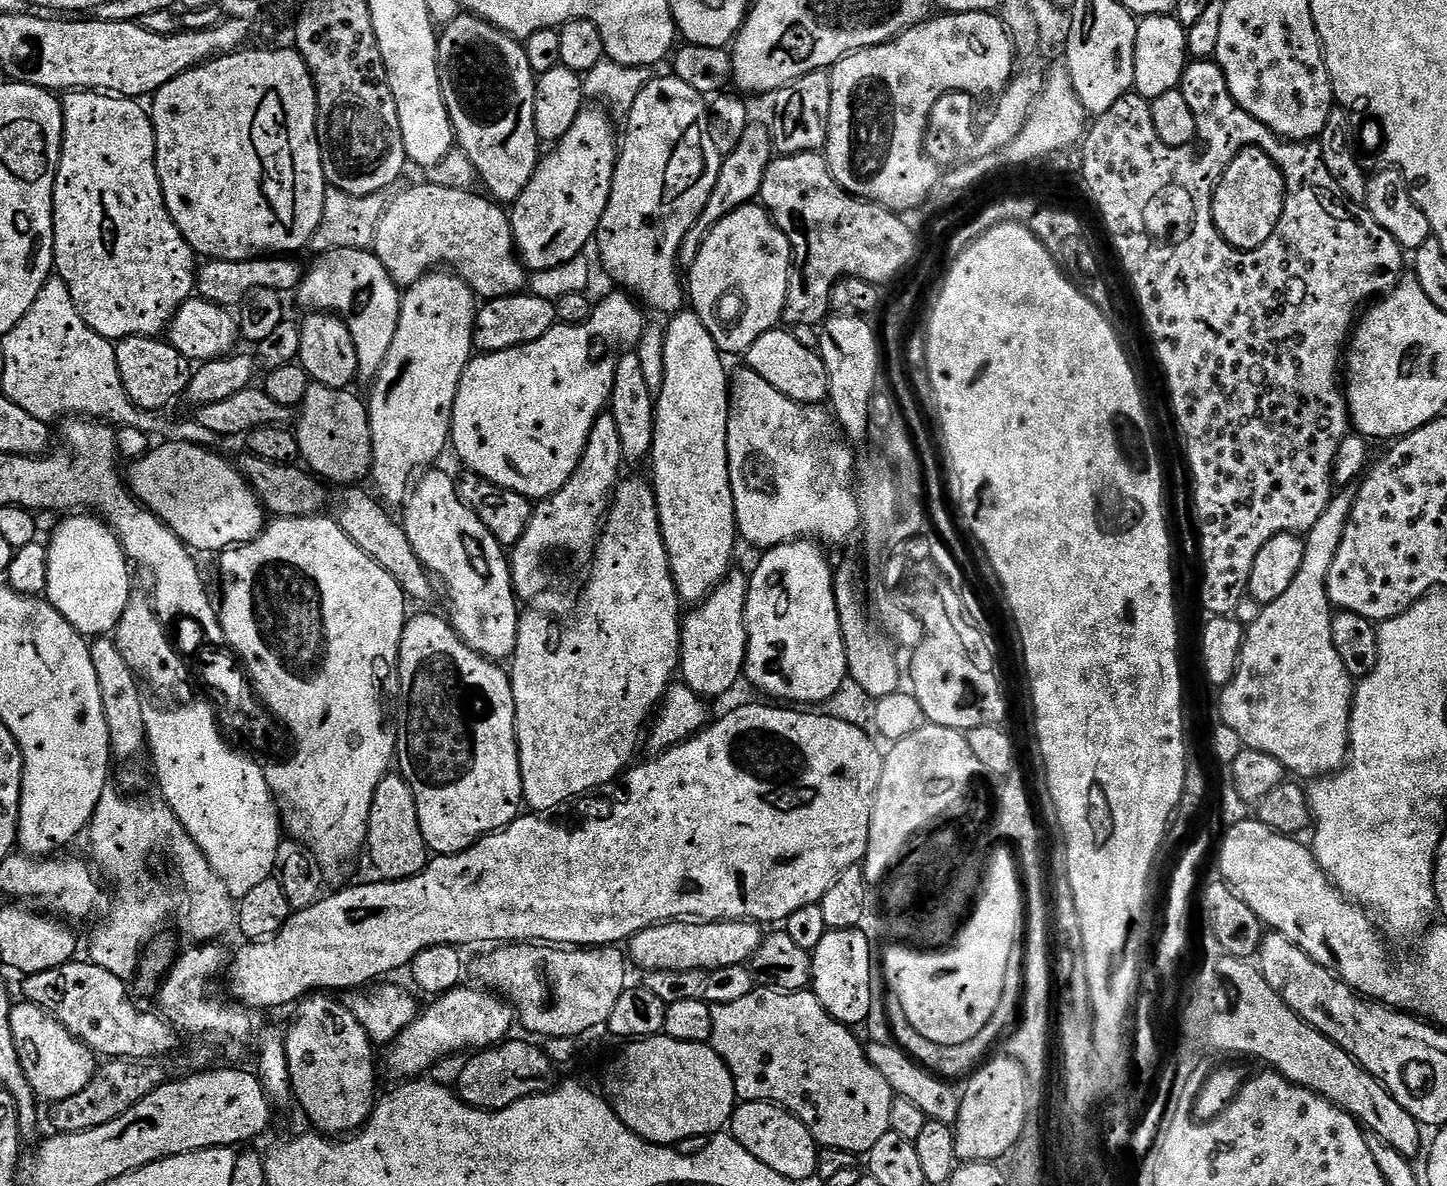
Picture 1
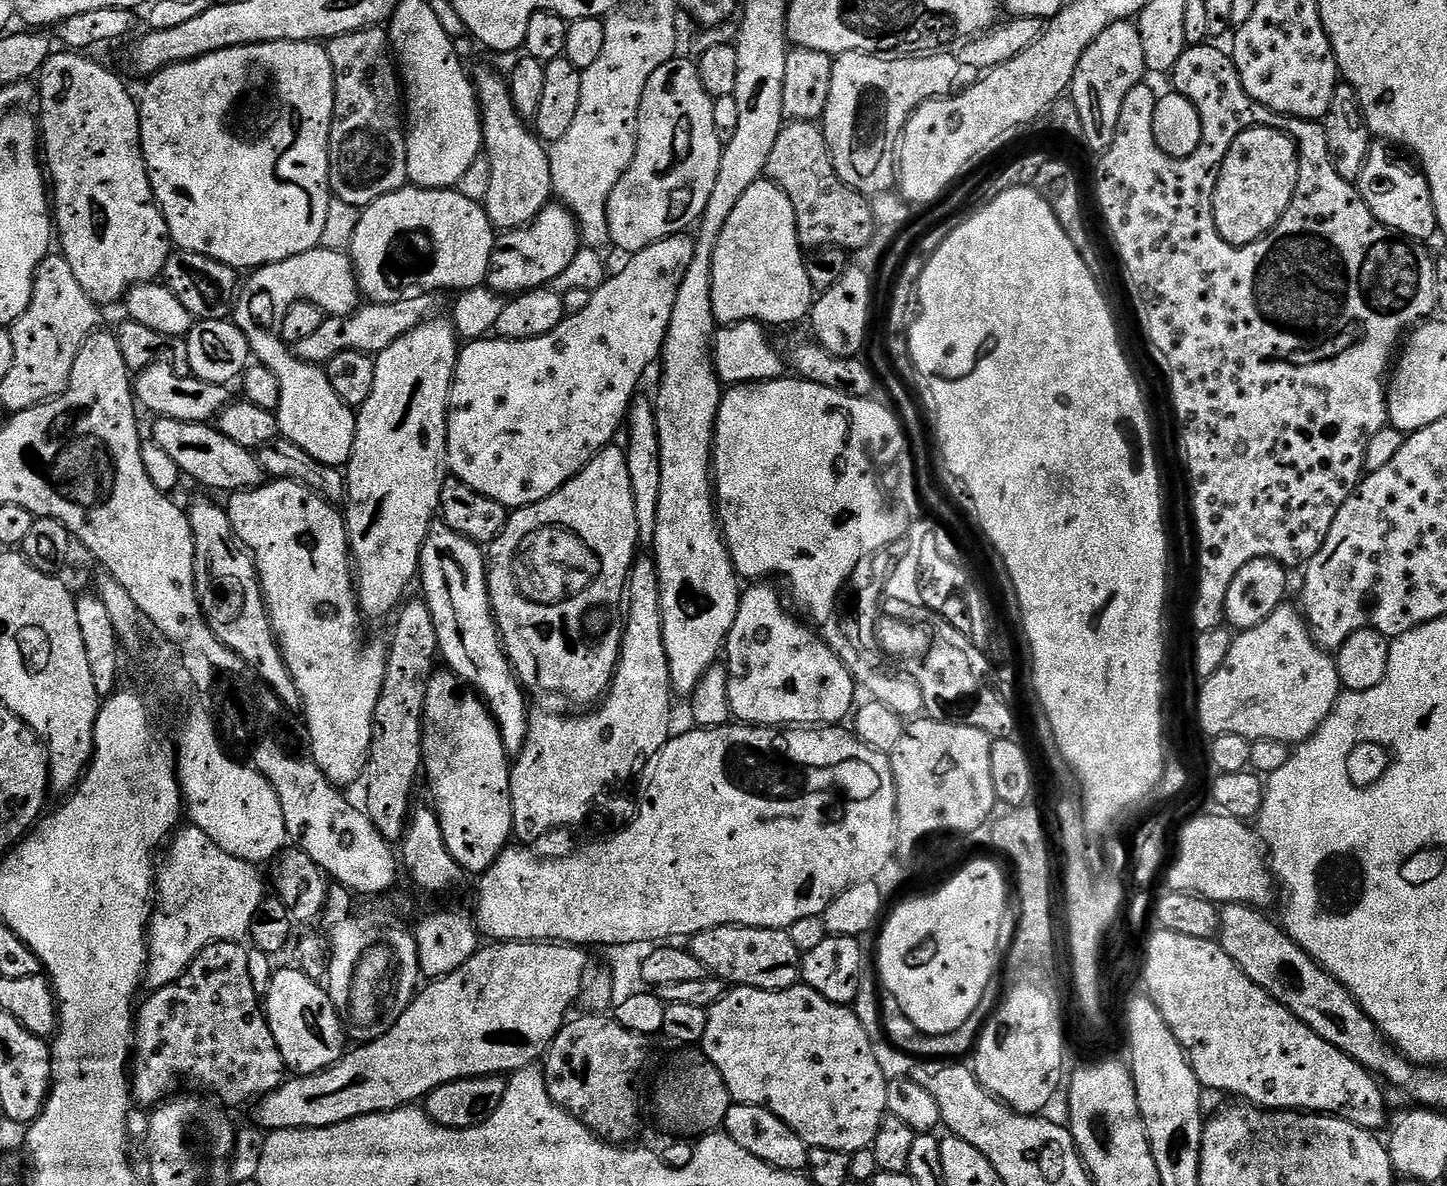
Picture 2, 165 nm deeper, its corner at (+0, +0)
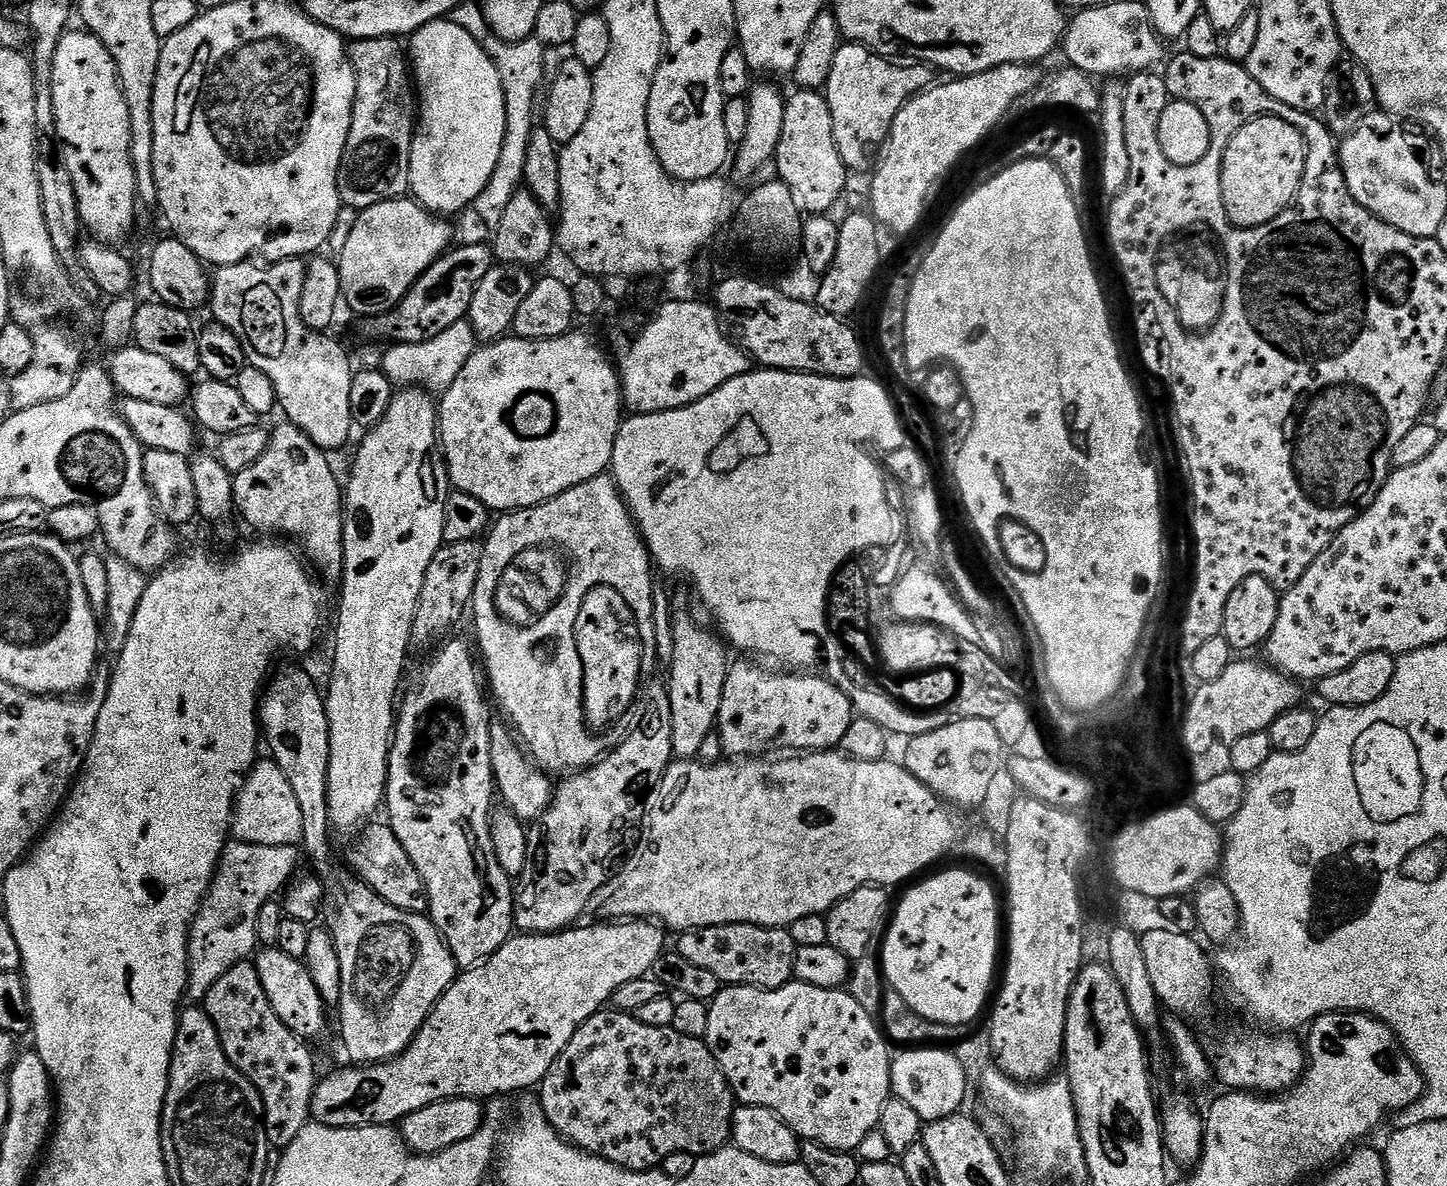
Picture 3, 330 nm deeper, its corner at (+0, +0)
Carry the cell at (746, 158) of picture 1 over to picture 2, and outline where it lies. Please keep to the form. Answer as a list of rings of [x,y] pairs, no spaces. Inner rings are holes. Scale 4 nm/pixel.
[[[688,234],[668,236],[665,240],[646,246],[641,252],[631,253],[627,257],[628,265],[621,272],[613,271],[604,285],[590,298],[590,306],[582,310],[582,314],[565,315],[564,320],[550,334],[542,334],[529,340],[505,340],[503,338],[485,338],[465,343],[459,349],[456,358],[456,373],[452,379],[452,396],[448,399],[448,467],[451,475],[457,480],[466,482],[478,494],[486,494],[486,498],[494,498],[503,508],[515,510],[525,508],[534,502],[542,502],[550,498],[566,482],[570,482],[594,457],[617,439],[616,431],[626,424],[628,409],[632,407],[637,395],[636,387],[644,376],[644,371],[652,363],[661,359],[664,350],[664,339],[668,336],[668,327],[674,314],[674,301],[678,299],[678,286],[682,286],[682,278],[686,278],[686,268],[690,266],[690,258],[694,258],[695,239]]]

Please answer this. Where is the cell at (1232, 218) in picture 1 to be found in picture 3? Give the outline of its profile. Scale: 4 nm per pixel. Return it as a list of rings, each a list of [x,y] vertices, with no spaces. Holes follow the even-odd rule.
[[[1259,116],[1242,126],[1222,158],[1222,199],[1229,220],[1238,228],[1257,228],[1283,216],[1304,184],[1308,147],[1302,134],[1282,116]]]

